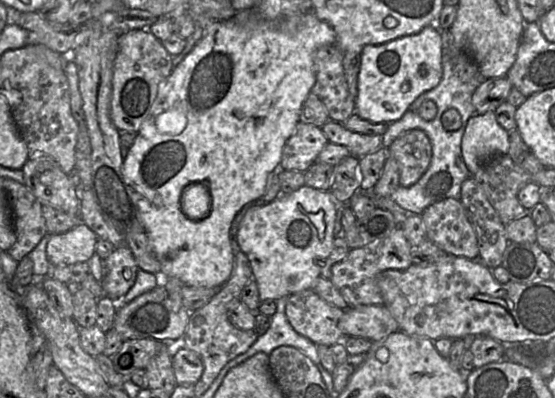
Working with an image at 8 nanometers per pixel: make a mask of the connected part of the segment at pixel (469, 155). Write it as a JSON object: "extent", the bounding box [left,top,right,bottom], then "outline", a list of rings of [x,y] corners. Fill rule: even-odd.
{"extent":[461,111,509,175],"outline":[[[488,111],[474,114],[467,121],[461,141],[464,163],[474,175],[495,155],[507,154],[509,132],[502,128],[495,118],[495,113]]]}

